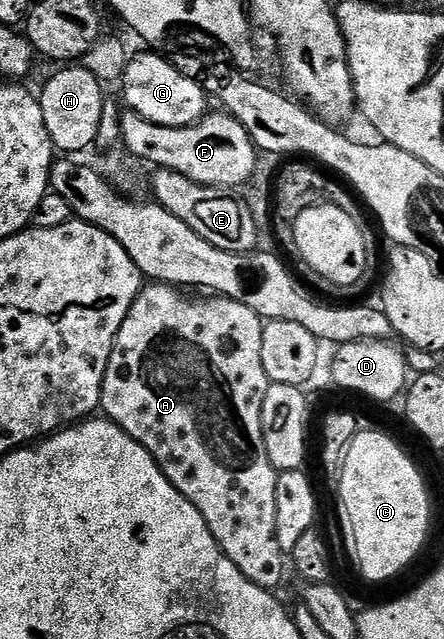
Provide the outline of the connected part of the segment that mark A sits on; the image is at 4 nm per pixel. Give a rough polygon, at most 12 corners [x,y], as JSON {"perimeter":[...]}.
{"perimeter":[[148,283],[100,409],[258,587],[284,577],[264,321]]}

